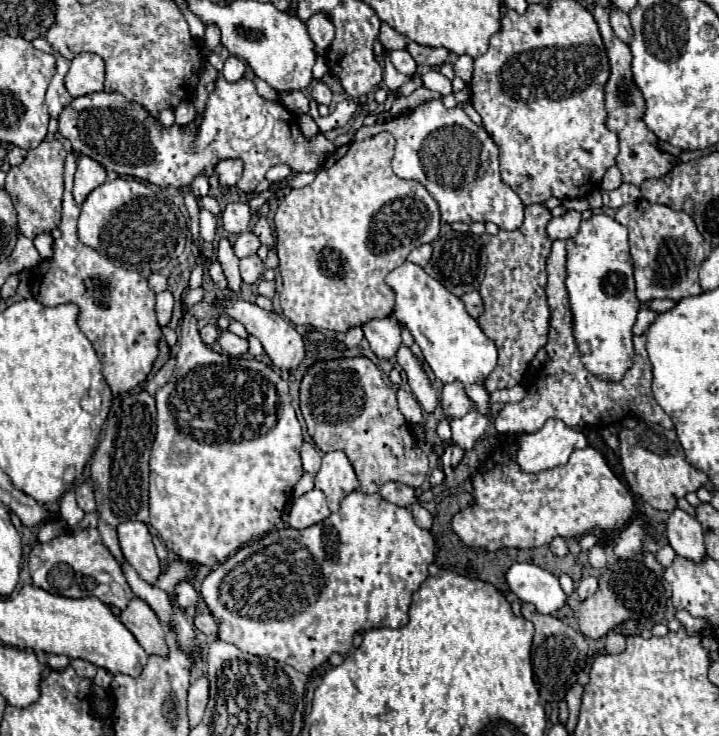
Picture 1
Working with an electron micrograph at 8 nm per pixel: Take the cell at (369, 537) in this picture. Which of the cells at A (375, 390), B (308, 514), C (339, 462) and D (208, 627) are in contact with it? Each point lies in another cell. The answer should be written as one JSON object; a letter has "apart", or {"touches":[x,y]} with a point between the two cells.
{"A":{"touches":[367,493]},"B":{"touches":[307,526]},"C":{"touches":[342,499]},"D":{"touches":[216,620]}}

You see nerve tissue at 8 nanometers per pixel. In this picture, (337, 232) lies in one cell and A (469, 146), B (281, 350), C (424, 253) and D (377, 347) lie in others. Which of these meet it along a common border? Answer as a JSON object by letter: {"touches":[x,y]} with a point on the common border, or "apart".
{"A":{"touches":[424,188]},"B":{"touches":[288,321]},"C":{"touches":[416,247]},"D":{"touches":[376,318]}}

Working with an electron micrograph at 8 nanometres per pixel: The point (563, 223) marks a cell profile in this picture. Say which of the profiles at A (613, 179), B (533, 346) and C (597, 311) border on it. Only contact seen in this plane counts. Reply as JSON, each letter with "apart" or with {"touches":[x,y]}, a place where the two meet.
{"A":"apart","B":{"touches":[546,231]},"C":{"touches":[576,233]}}

